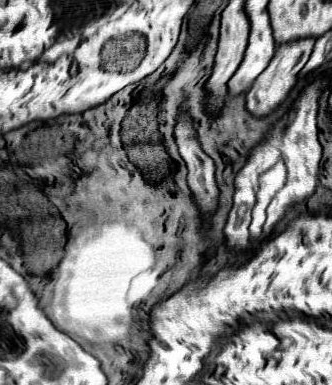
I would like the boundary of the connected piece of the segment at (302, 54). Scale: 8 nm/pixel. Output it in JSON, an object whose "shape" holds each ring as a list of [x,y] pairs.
{"shape":[[[296,39],[296,43],[284,43],[284,47],[276,47],[272,61],[268,63],[268,67],[254,79],[248,95],[246,95],[246,107],[252,115],[256,117],[264,117],[268,113],[272,113],[290,93],[290,89],[296,83],[296,75],[302,71],[302,67],[306,65],[310,53],[314,47],[314,39]]]}

